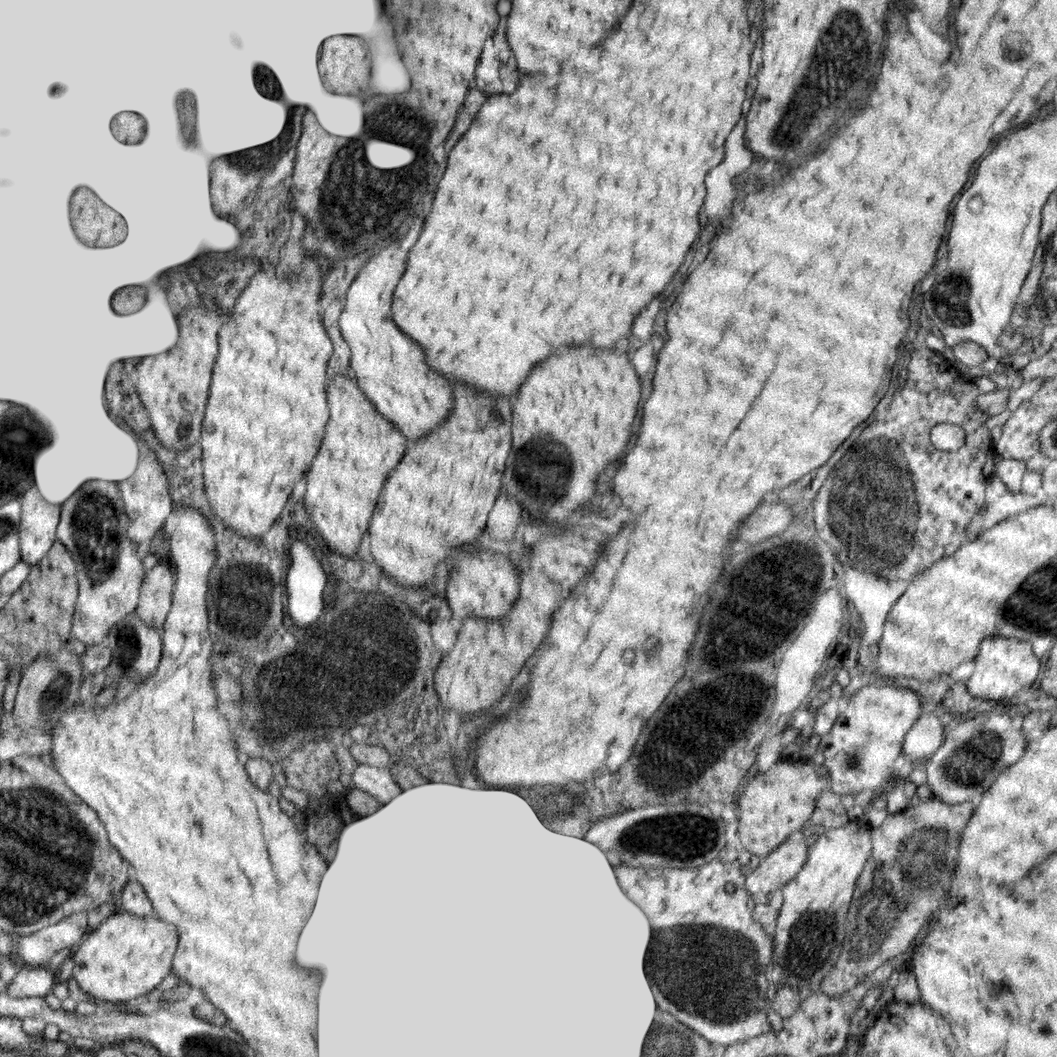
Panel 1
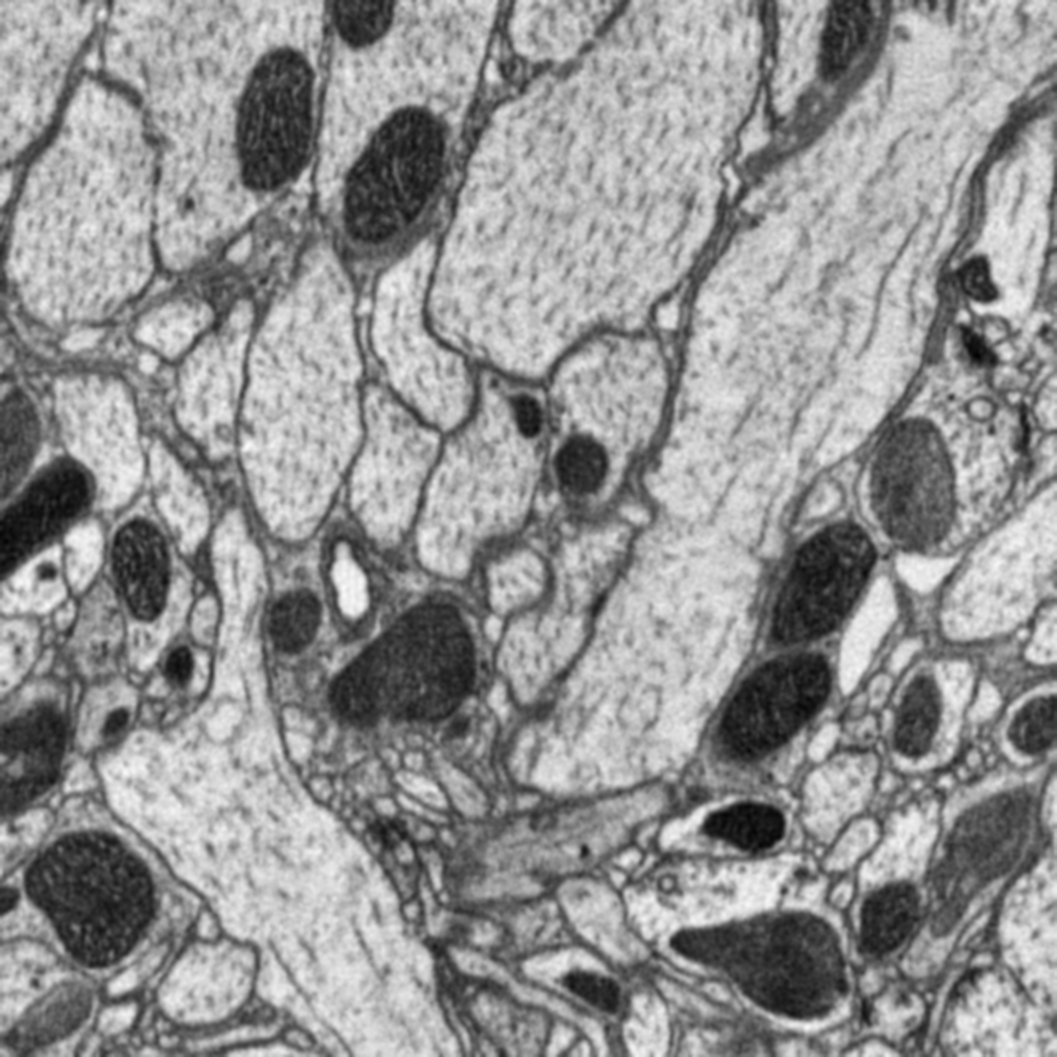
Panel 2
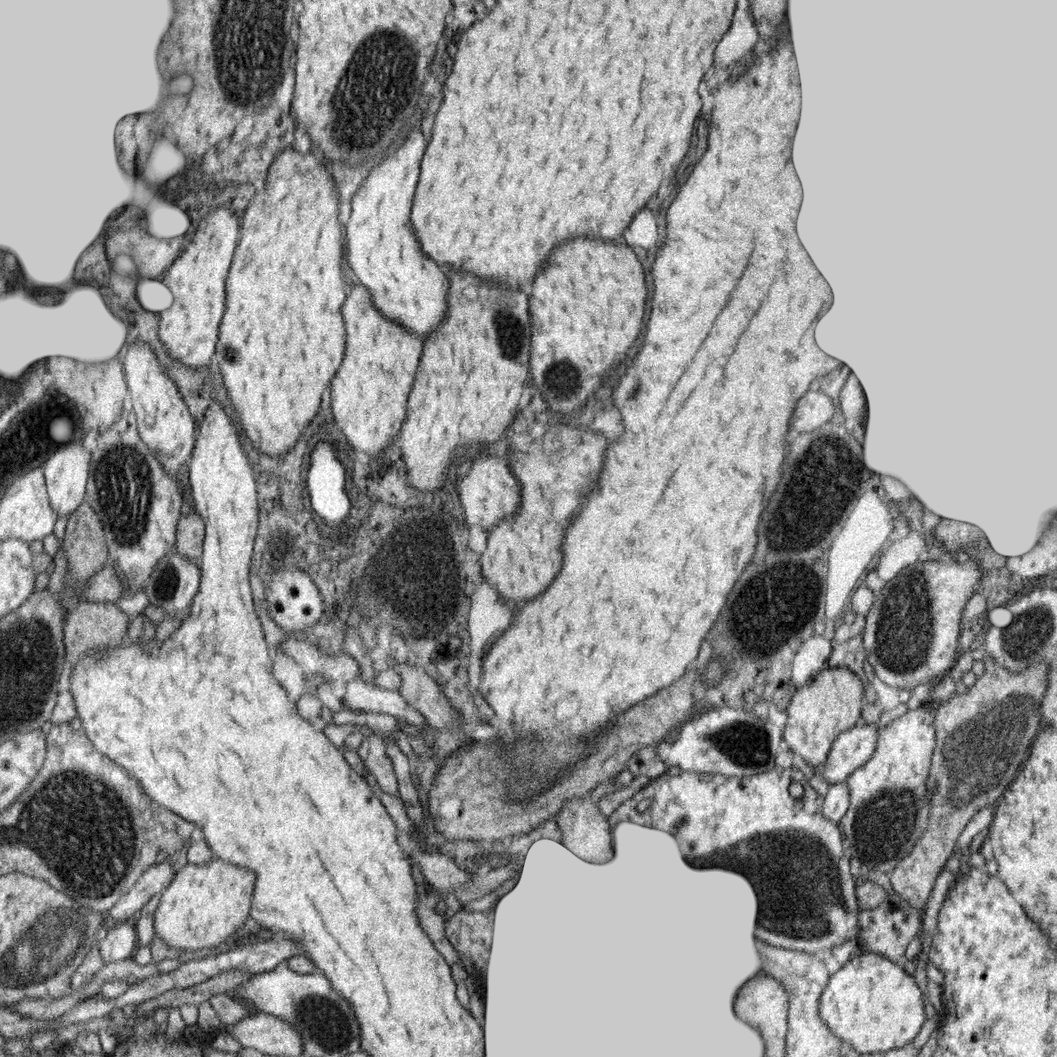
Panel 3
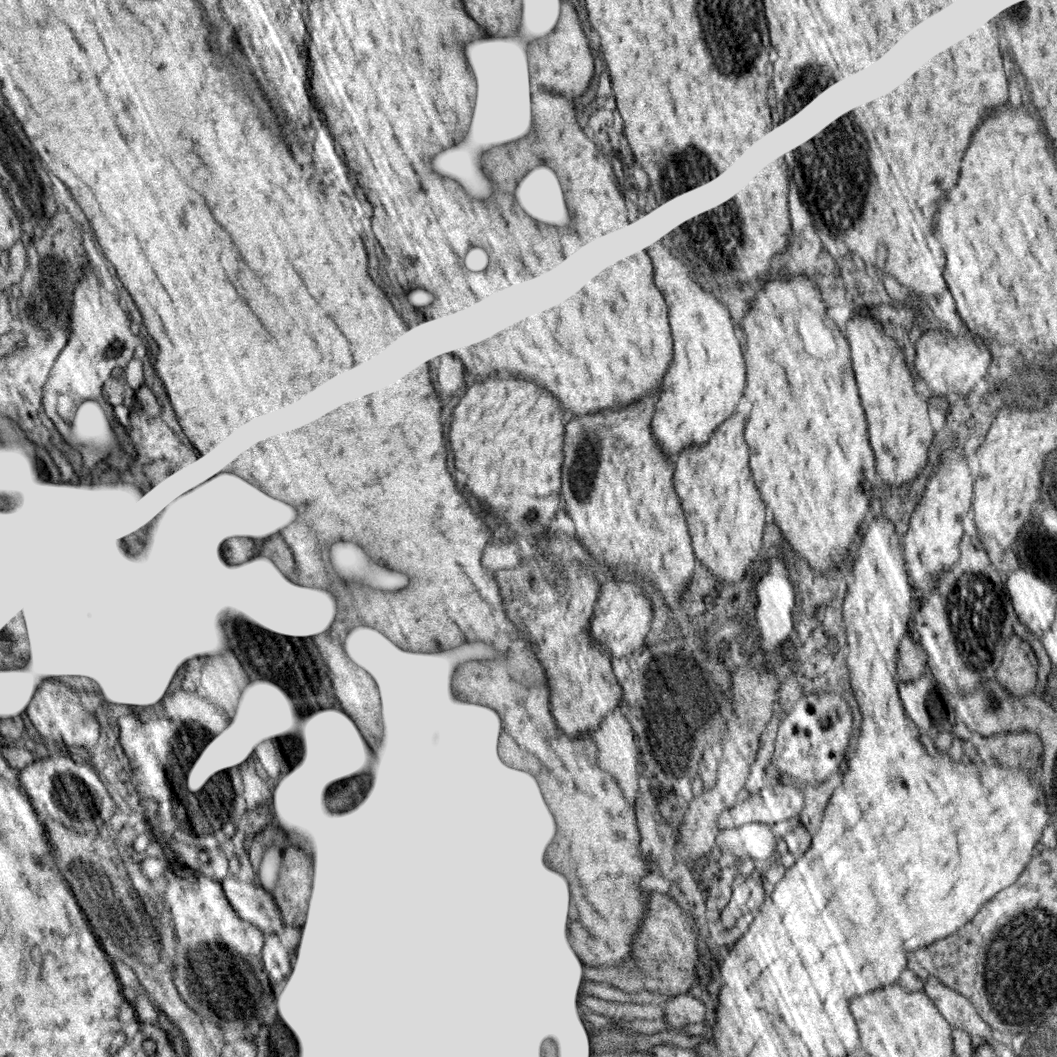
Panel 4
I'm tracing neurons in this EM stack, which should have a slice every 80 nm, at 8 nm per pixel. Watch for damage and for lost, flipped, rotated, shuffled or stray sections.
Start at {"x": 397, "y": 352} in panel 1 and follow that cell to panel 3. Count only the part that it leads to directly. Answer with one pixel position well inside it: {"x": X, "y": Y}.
{"x": 384, "y": 250}

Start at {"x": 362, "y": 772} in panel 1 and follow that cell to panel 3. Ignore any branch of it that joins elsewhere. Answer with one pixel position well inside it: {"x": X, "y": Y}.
{"x": 359, "y": 696}

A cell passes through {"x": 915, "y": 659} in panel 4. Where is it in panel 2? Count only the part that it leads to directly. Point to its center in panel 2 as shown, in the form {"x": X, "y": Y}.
{"x": 204, "y": 623}

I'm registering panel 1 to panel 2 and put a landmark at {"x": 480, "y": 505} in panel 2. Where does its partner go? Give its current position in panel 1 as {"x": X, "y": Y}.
{"x": 439, "y": 494}

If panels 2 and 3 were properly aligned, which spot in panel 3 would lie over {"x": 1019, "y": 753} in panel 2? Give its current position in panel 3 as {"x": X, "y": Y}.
{"x": 1007, "y": 666}

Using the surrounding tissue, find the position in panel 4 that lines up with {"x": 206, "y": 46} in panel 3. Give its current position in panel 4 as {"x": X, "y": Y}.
{"x": 878, "y": 183}

